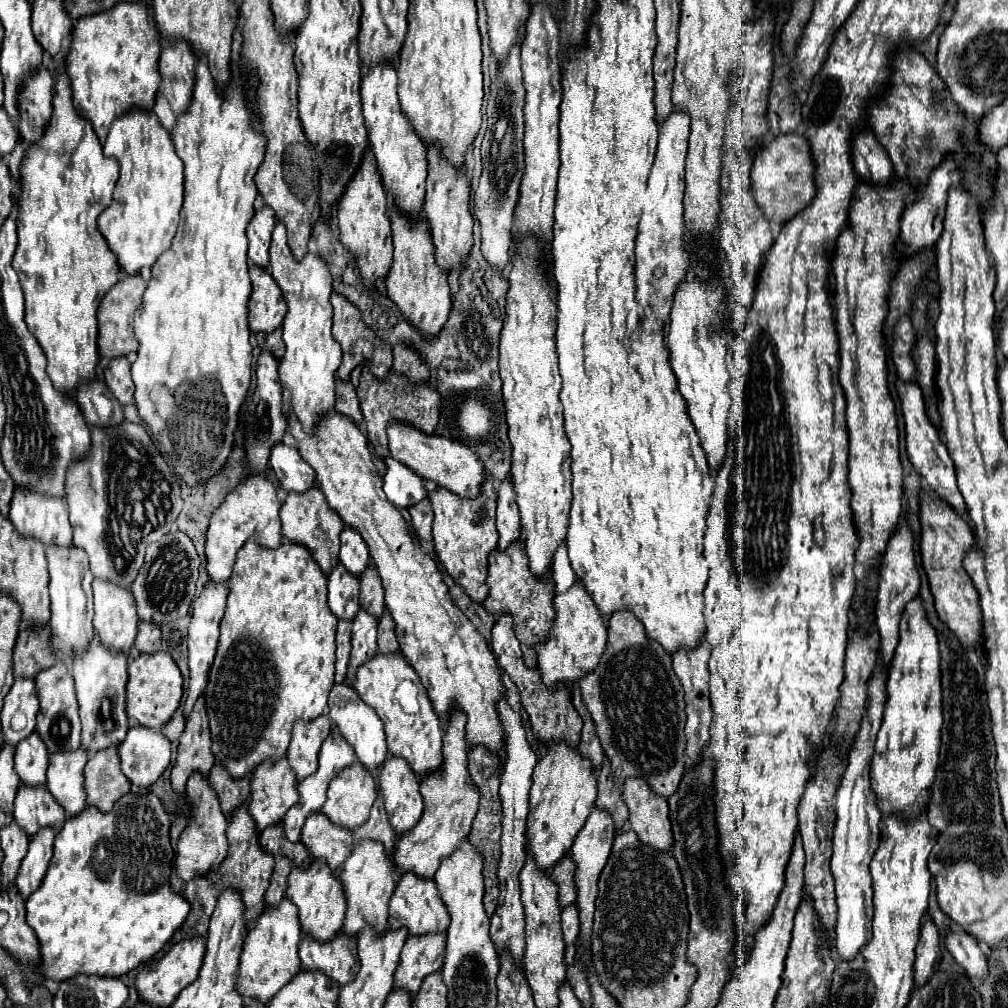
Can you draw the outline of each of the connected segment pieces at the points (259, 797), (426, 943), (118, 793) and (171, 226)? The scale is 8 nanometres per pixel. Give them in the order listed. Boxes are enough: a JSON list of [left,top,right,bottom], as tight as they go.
[[249,758,297,830],[393,934,445,994],[83,746,129,812],[97,110,183,274]]

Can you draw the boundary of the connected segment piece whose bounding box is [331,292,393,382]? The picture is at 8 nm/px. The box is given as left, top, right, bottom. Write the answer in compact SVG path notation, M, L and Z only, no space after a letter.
M331 294L331 306L333 306L333 338L337 338L337 342L341 344L341 350L343 350L343 360L341 360L341 366L337 370L337 376L347 382L349 380L349 374L353 372L355 366L359 364L369 364L369 372L377 378L377 380L383 380L387 374L389 374L389 366L391 366L391 346L383 344L373 330L369 330L363 322L361 322L361 312L349 302L345 300L343 296L339 294Z

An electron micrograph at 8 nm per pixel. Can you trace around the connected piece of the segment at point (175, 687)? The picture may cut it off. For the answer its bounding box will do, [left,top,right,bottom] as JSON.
[127,652,183,728]

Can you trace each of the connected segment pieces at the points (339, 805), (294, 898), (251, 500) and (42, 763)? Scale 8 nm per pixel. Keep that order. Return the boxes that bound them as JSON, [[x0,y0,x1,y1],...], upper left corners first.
[[321,764,375,830],[285,862,345,942],[205,478,281,584],[15,730,49,786]]

